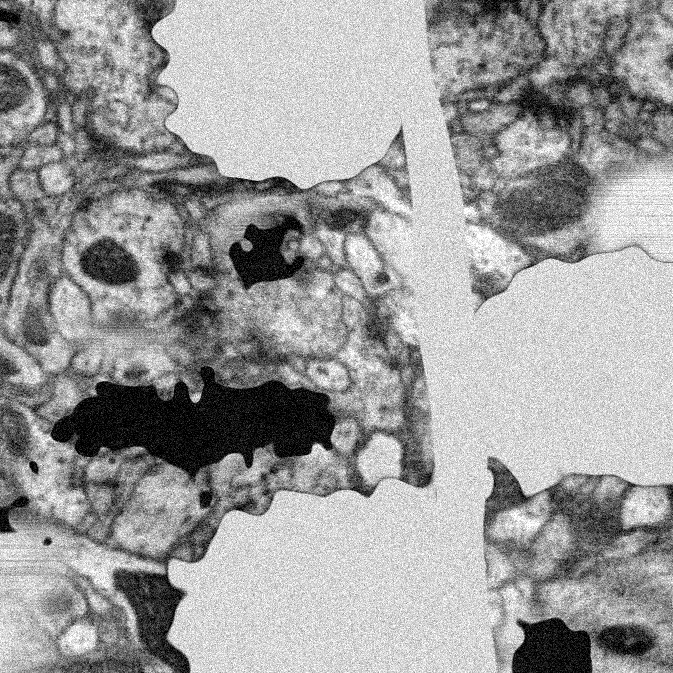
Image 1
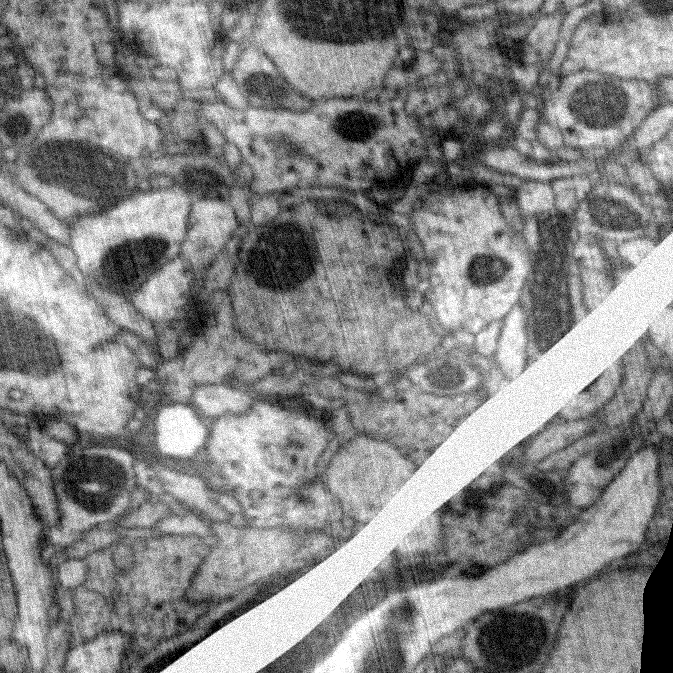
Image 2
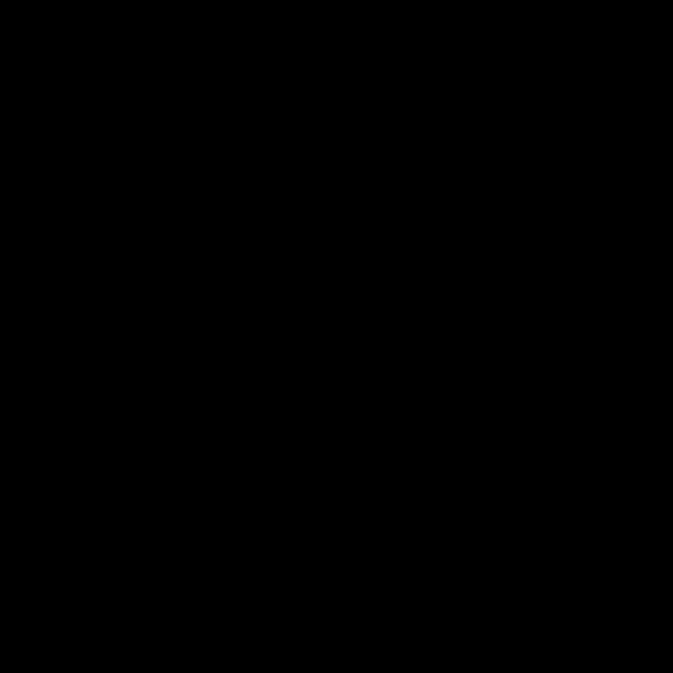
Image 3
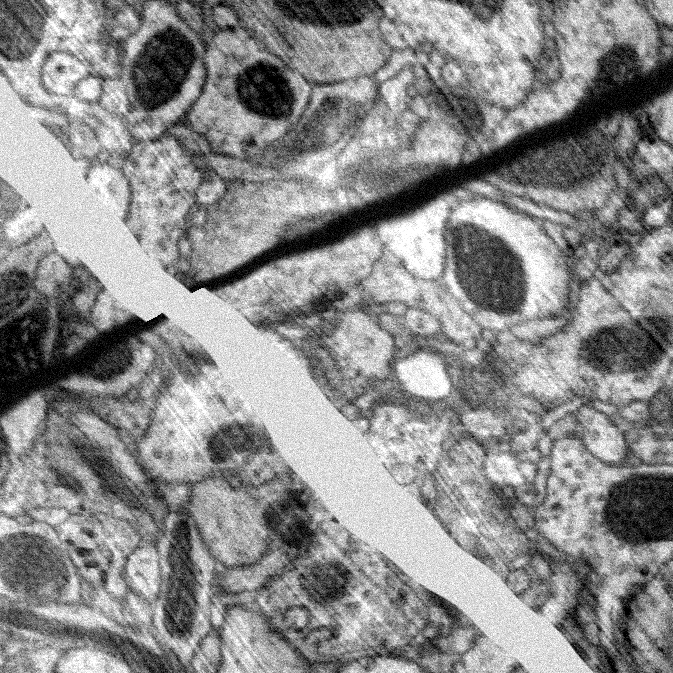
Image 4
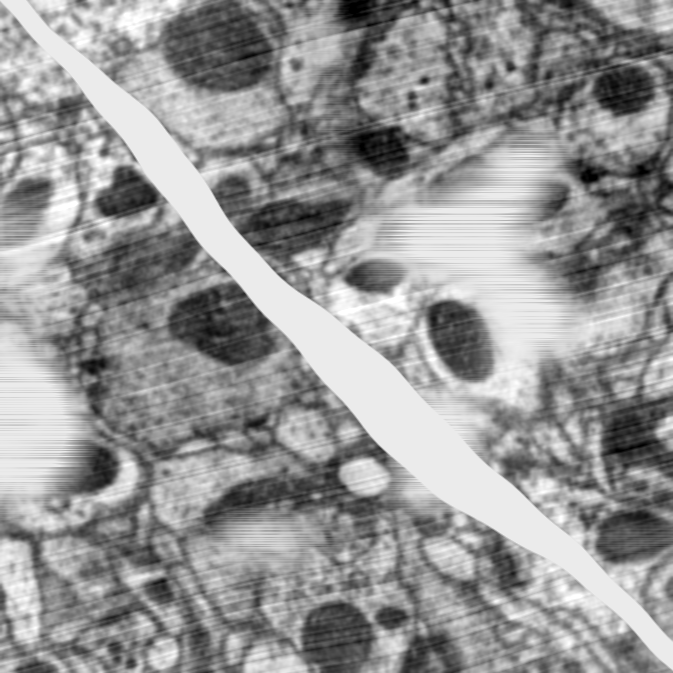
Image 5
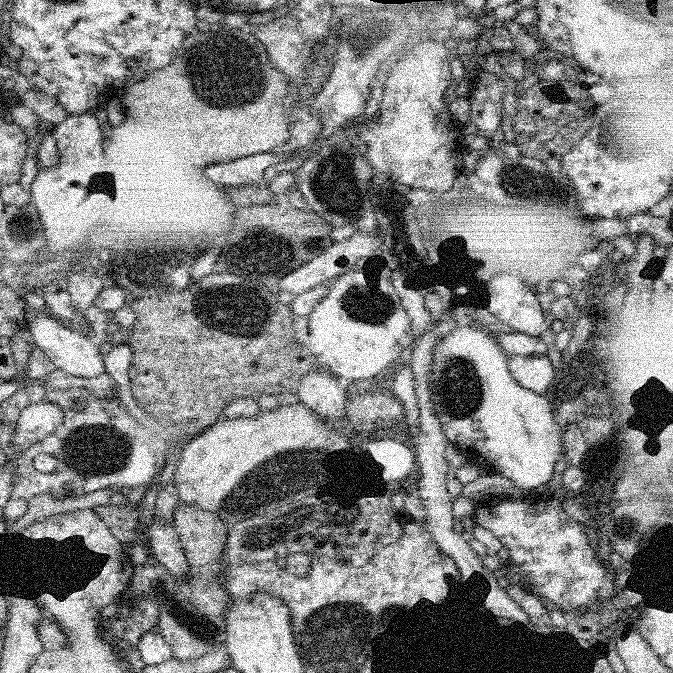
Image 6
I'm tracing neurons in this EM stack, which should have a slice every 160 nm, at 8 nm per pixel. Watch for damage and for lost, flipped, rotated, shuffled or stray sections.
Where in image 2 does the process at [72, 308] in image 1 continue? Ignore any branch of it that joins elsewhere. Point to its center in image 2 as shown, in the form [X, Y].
[512, 341]

